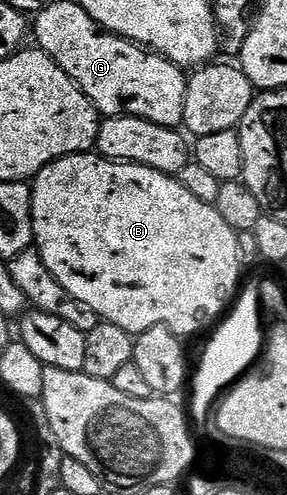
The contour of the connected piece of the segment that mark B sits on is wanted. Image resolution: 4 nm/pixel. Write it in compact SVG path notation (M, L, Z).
M99 153L71 154L68 158L59 158L51 162L42 172L37 174L32 187L32 237L34 249L42 256L42 264L50 268L54 280L62 286L75 302L88 307L95 312L97 319L103 320L107 325L117 326L125 330L127 334L139 336L145 334L155 326L169 326L169 328L181 336L196 334L211 327L217 320L225 317L226 311L233 305L240 282L240 234L222 220L222 216L216 211L215 205L195 198L175 177L160 174L151 170L149 166L135 166L132 162L109 162L107 158L100 157Z

